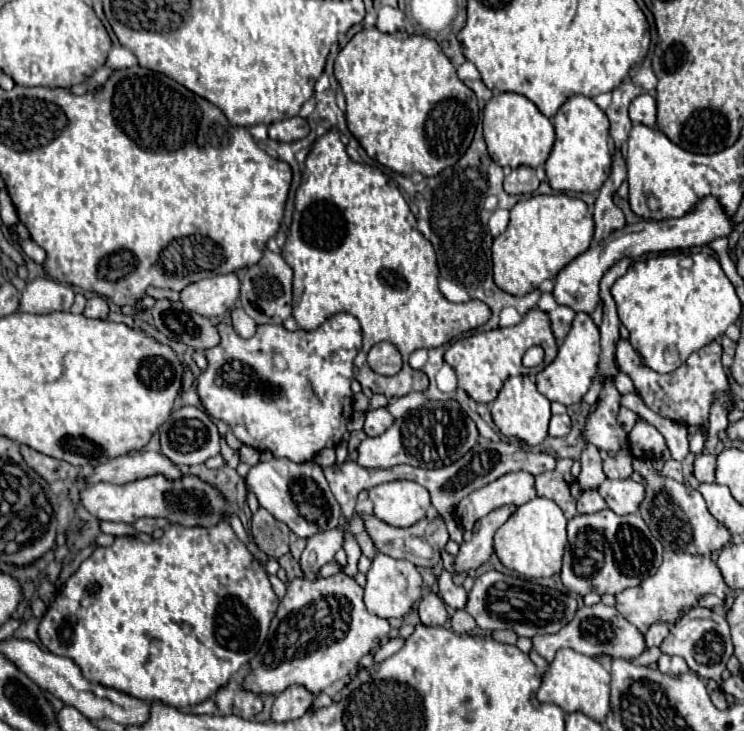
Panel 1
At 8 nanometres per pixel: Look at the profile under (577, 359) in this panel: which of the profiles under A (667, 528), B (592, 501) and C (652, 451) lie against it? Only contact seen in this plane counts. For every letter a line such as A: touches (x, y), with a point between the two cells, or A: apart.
A: apart
B: apart
C: apart

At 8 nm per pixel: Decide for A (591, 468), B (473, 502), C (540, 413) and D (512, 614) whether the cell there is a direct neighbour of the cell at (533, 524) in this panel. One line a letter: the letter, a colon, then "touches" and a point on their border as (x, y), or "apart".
A: apart
B: touches (526, 501)
C: apart
D: touches (522, 575)

